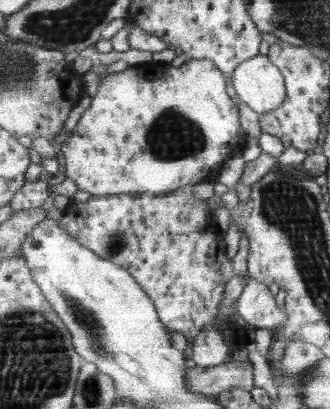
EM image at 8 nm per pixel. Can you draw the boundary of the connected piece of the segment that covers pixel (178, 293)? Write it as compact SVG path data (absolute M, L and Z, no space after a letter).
M189 184L164 196L123 194L93 196L85 203L71 200L63 214L58 215L60 226L70 232L76 242L128 269L154 301L160 320L192 344L205 326L219 320L227 284L235 276L232 258L228 258L226 252L225 236L212 216L210 202L196 198L194 189L195 185Z

